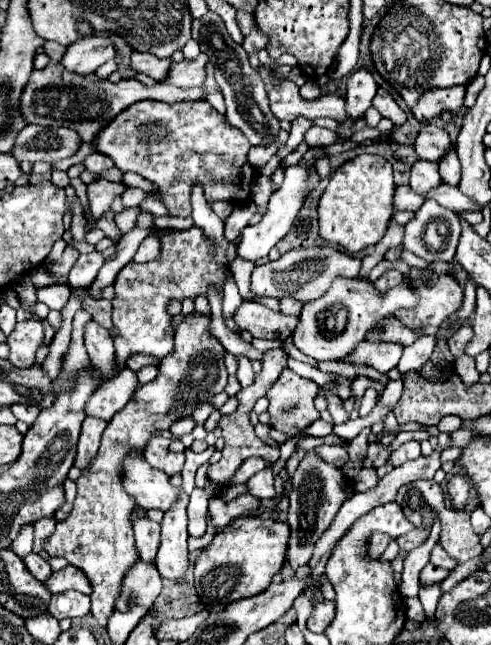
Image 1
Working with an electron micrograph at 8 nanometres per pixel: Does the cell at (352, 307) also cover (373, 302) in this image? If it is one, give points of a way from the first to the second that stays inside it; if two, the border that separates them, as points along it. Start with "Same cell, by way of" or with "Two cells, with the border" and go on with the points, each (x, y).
Same cell, by way of (363, 306)

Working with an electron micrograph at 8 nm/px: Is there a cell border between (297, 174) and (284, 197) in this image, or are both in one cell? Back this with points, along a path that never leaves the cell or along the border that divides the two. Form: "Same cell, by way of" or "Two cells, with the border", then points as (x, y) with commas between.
Same cell, by way of (293, 186)

